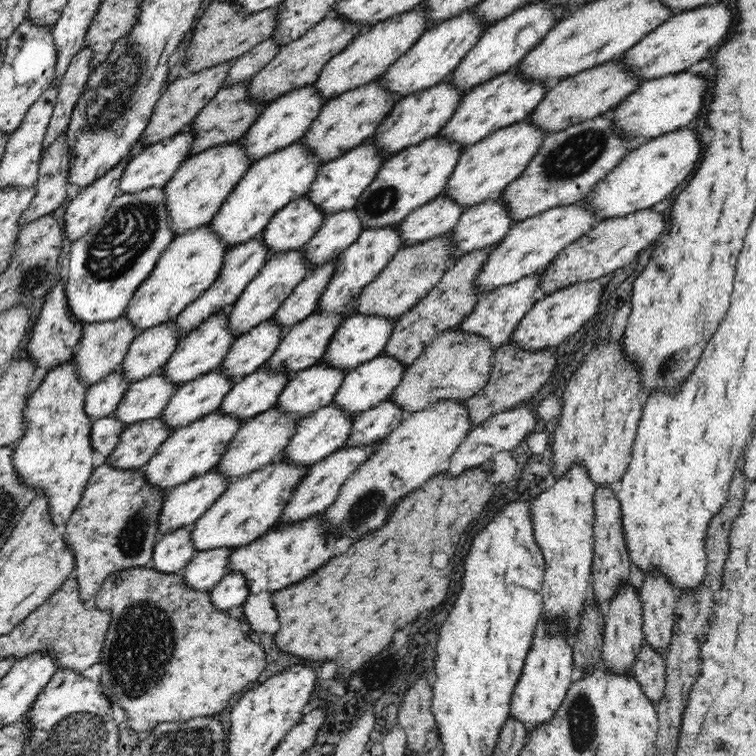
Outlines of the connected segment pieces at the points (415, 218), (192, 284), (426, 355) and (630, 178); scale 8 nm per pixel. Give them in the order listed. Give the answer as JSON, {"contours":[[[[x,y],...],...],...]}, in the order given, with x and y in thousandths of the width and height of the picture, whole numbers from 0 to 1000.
{"contours":[[[[583,257],[532,291],[534,323],[558,320],[585,308],[595,308],[607,296],[616,276],[593,258]]],[[[278,295],[235,311],[225,324],[167,407],[167,419],[185,439],[233,423],[246,405],[262,397],[286,373],[296,356],[298,340],[308,328]]],[[[608,434],[586,437],[561,466],[538,484],[532,505],[515,526],[534,538],[534,545],[540,546],[561,542],[579,528],[615,530],[646,508],[655,462],[648,456],[648,448],[635,440]]],[[[902,168],[845,189],[820,213],[820,217],[778,257],[783,276],[798,290],[828,286],[841,278],[866,274],[884,262],[899,243],[919,228],[929,209],[930,188],[923,175]]]]}

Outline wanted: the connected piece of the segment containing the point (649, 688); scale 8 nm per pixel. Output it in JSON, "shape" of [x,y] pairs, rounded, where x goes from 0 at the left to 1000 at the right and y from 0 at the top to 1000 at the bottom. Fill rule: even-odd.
{"shape":[[[852,851],[837,888],[841,903],[857,927],[865,933],[873,929],[878,919],[881,897],[878,870]]]}

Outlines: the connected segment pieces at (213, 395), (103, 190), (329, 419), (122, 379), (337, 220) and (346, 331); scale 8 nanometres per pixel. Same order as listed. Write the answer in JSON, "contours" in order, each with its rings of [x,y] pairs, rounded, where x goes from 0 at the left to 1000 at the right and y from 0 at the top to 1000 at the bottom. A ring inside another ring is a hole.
{"contours":[[[[294,485],[241,507],[217,540],[214,554],[220,557],[220,562],[225,562],[225,569],[230,570],[286,545],[311,507]]],[[[185,183],[175,198],[165,209],[160,209],[153,220],[118,246],[111,247],[111,251],[101,262],[93,265],[86,287],[87,317],[98,320],[101,316],[108,315],[138,290],[143,275],[159,258],[161,235],[164,235],[164,225],[167,225],[169,214],[194,194],[196,189],[190,189],[190,184]]],[[[438,530],[437,534],[407,546],[398,554],[392,574],[386,577],[381,593],[373,598],[372,604],[374,604],[376,608],[384,608],[390,614],[402,614],[403,616],[419,614],[435,601],[455,591],[460,577],[463,577],[463,571],[466,571],[470,552],[468,546],[458,544],[458,541],[455,541],[450,533],[444,533],[444,530]]],[[[159,484],[130,505],[119,509],[116,524],[114,524],[116,549],[126,556],[149,548],[156,540],[156,534],[161,532],[164,521],[169,519],[169,511],[173,507]]],[[[470,274],[434,284],[429,298],[402,328],[411,356],[447,341],[458,328],[471,320],[481,303],[481,296]]],[[[476,413],[466,415],[450,434],[444,434],[444,442],[425,476],[434,478],[437,483],[455,485],[458,492],[464,491],[470,484],[492,476],[508,467],[511,455],[519,444],[524,423],[513,418],[484,417]]]]}

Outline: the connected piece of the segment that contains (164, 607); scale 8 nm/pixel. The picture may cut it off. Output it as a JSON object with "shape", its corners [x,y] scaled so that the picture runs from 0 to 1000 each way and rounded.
{"shape":[[[200,747],[168,751],[144,759],[128,787],[127,803],[132,803],[132,806],[146,806],[146,808],[148,808],[148,820],[146,820],[146,828],[143,836],[140,836],[138,860],[135,860],[135,868],[132,868],[132,876],[135,877],[135,882],[138,882],[132,898],[138,905],[136,915],[147,925],[148,930],[159,931],[163,938],[169,940],[171,959],[175,966],[183,971],[192,972],[197,970],[210,955],[229,952],[242,954],[254,948],[286,944],[286,942],[291,942],[291,939],[299,934],[299,929],[302,929],[307,921],[312,922],[312,918],[320,915],[332,902],[337,902],[344,896],[344,892],[352,886],[354,878],[352,874],[352,861],[349,861],[349,856],[344,848],[336,848],[336,844],[331,843],[331,840],[320,832],[321,817],[307,815],[304,806],[291,806],[286,803],[286,800],[280,798],[278,783],[249,774],[239,757],[220,758],[204,753]]]}

